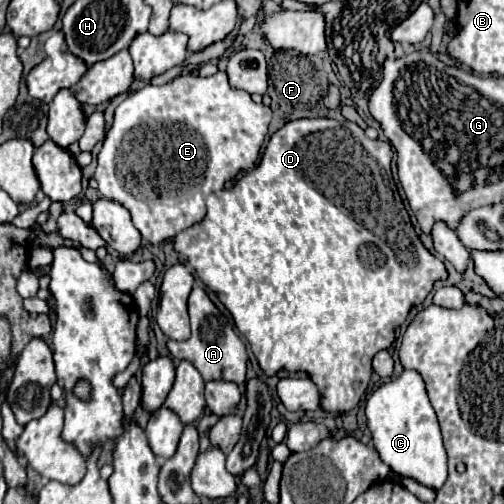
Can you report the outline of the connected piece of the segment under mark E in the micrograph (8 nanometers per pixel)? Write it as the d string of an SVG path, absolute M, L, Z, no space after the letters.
M217 72L209 78L181 74L163 86L145 84L115 108L111 130L97 156L95 180L99 192L131 212L133 224L145 240L151 244L171 240L181 230L203 220L205 198L211 192L223 190L239 172L255 166L269 122L271 108L255 104L247 92L231 90L225 72Z

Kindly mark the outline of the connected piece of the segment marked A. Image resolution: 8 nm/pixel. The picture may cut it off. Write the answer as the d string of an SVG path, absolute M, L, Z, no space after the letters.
M195 286L189 296L189 318L191 318L191 338L181 342L169 340L167 348L171 356L177 360L189 360L199 370L205 382L223 380L241 386L245 382L247 370L247 348L201 286Z

